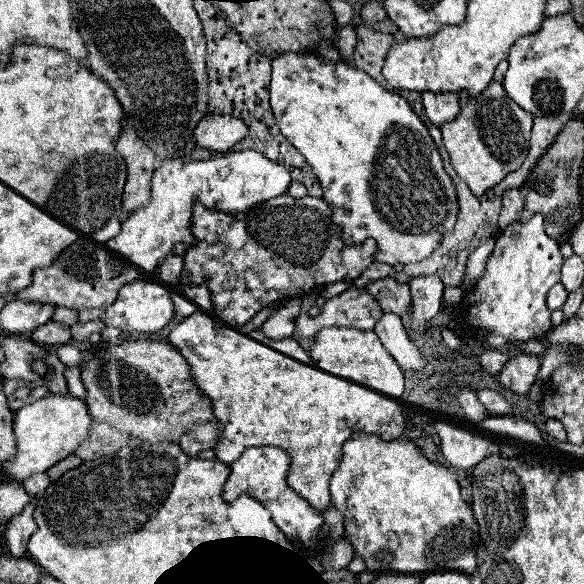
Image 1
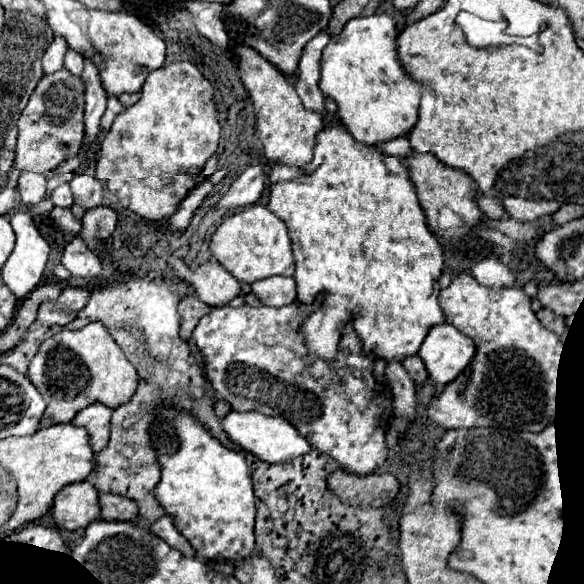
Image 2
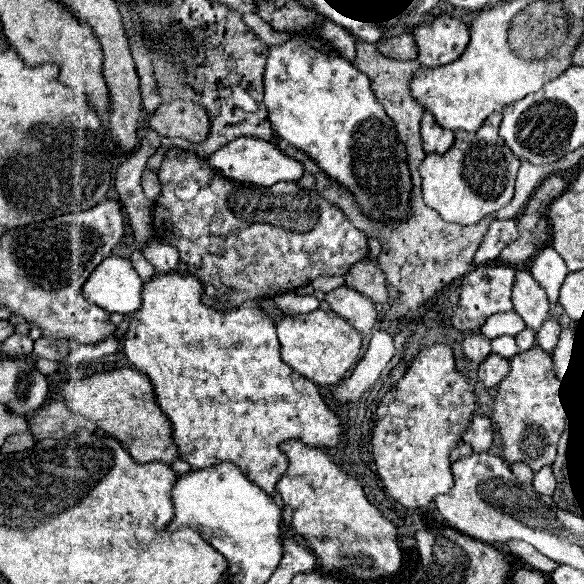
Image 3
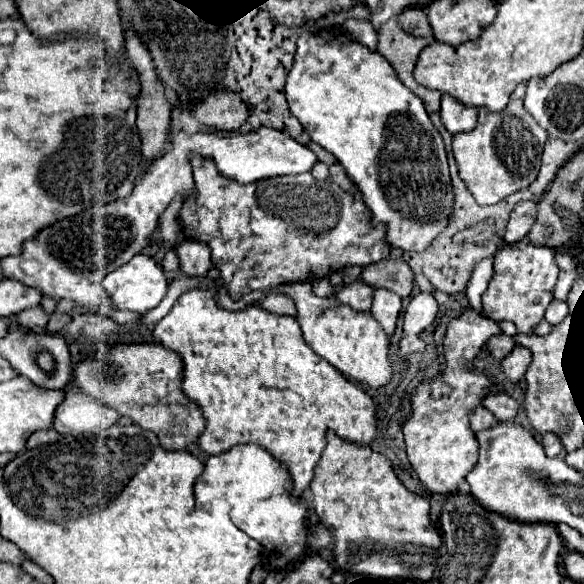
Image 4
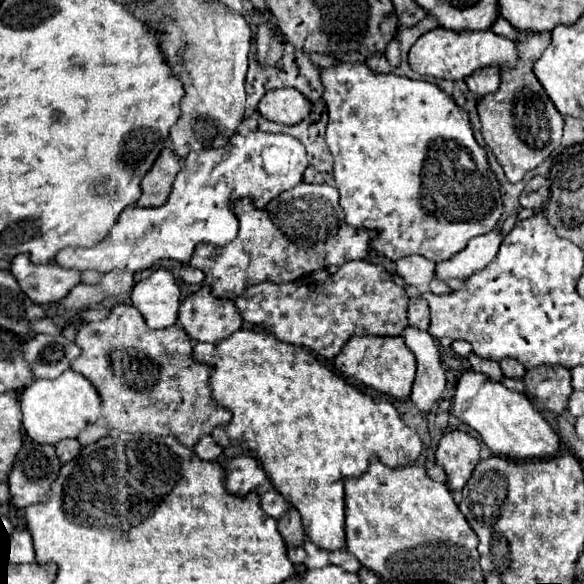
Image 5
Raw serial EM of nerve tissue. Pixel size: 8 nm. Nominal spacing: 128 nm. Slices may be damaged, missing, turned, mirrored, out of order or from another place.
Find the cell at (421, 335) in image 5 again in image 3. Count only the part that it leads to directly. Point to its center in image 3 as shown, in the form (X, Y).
(359, 310)

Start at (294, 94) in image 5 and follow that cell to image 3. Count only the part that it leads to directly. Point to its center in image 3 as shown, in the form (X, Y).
(189, 120)

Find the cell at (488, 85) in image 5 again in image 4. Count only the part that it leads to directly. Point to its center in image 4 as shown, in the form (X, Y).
(457, 118)

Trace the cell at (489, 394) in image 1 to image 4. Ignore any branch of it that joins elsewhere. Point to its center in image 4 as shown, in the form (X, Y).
(504, 407)

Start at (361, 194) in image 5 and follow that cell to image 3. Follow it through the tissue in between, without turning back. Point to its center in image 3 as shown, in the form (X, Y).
(317, 101)

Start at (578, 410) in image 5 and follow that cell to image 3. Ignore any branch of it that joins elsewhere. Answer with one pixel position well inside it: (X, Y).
(524, 473)

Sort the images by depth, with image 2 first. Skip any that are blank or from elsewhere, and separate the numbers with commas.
2, 3, 4, 1, 5

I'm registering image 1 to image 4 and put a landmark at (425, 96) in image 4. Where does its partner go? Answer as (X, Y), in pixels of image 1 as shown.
(401, 96)

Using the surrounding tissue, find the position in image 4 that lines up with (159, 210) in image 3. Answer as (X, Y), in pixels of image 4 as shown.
(182, 199)

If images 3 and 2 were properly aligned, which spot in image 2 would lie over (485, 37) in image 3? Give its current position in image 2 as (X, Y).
(26, 504)

